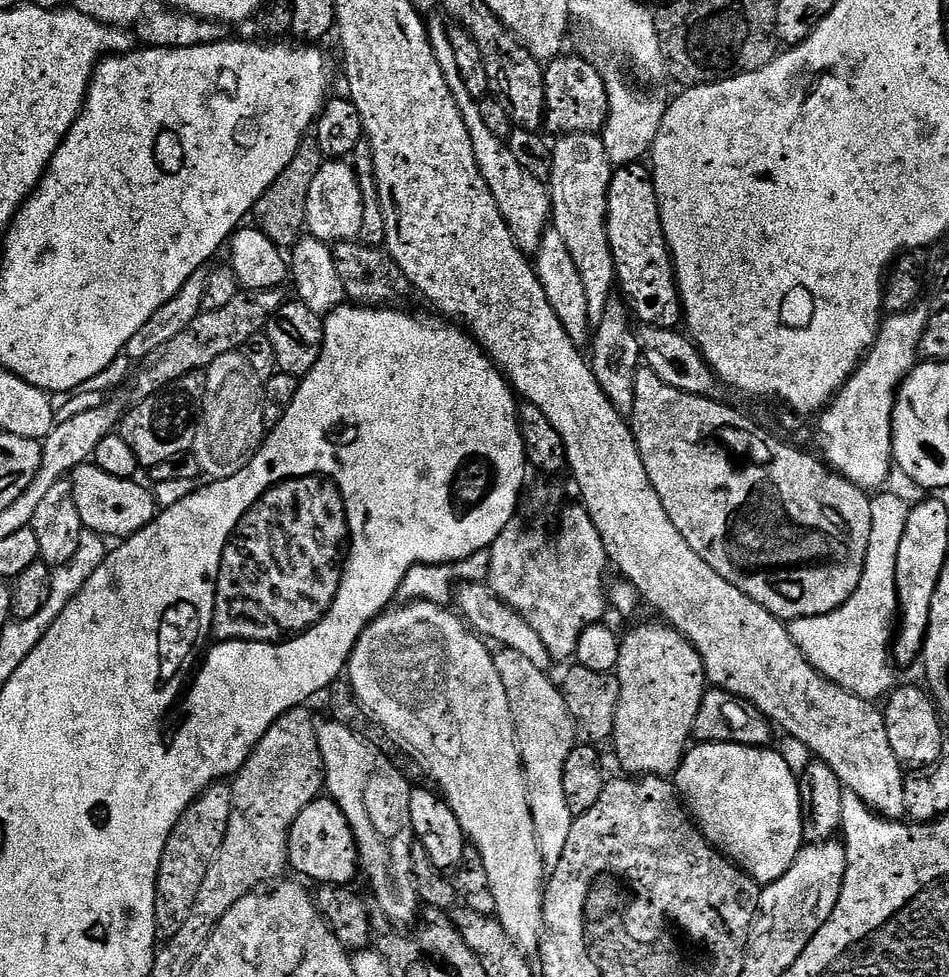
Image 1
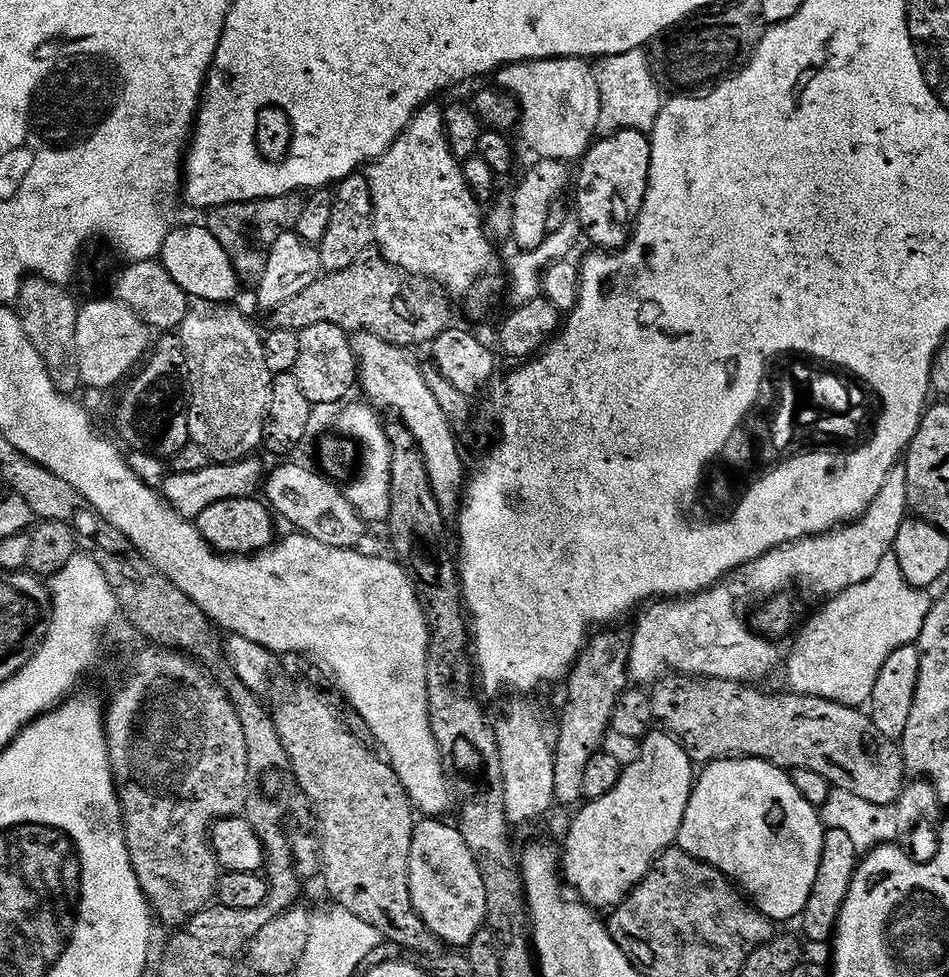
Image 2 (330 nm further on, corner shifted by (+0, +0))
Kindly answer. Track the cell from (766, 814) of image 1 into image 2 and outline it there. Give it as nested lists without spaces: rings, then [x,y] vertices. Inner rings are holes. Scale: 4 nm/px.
[[[723,758],[713,760],[695,777],[676,844],[695,860],[714,866],[728,877],[763,916],[773,922],[794,921],[803,913],[818,876],[826,831],[818,808],[795,788],[783,767],[763,758]]]

